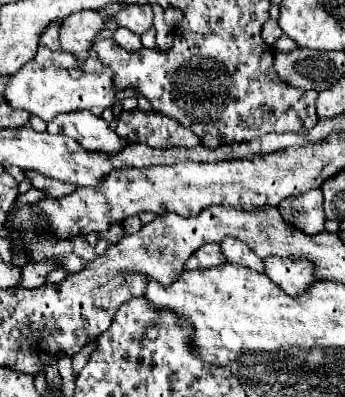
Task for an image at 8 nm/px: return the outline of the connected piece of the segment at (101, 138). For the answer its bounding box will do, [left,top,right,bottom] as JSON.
[48,111,128,153]

